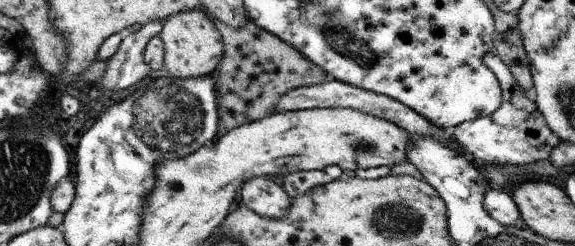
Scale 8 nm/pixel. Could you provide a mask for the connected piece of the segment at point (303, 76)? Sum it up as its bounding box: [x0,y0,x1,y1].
[210,16,329,130]

